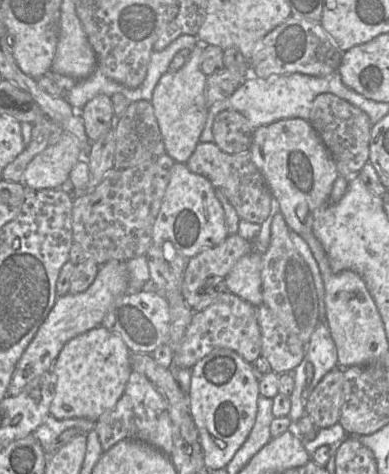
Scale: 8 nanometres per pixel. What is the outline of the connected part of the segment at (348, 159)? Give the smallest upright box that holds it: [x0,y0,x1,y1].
[308,93,373,178]

